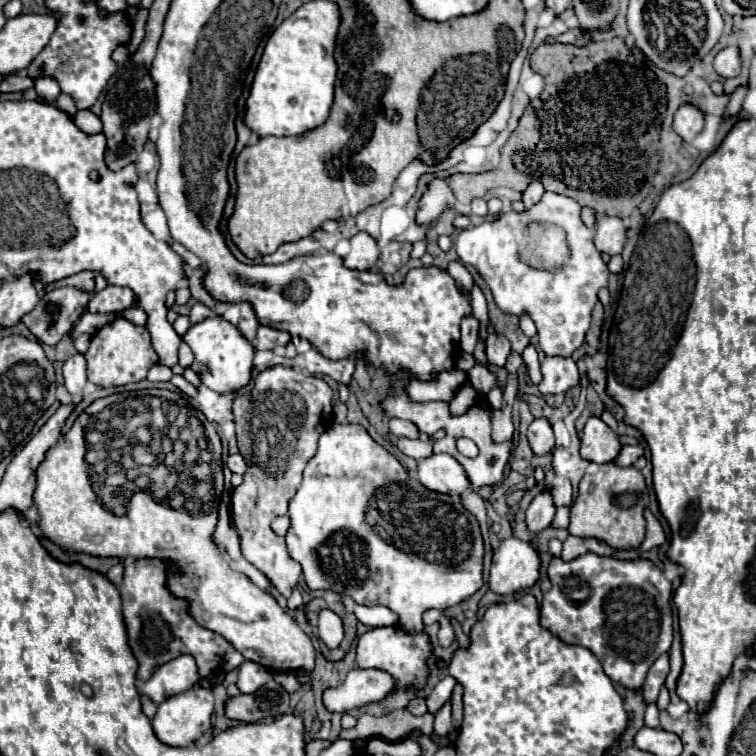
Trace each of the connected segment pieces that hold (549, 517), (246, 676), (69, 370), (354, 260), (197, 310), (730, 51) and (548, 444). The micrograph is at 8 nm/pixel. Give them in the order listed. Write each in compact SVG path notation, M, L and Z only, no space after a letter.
M541 491L529 505L529 509L525 511L525 521L527 521L527 529L537 535L543 529L547 529L553 521L555 515L555 505L553 499L549 495L549 491Z
M245 661L239 669L239 681L237 687L241 693L255 693L259 687L263 687L263 683L267 683L267 679L271 679L271 671L267 671L265 667L259 667L259 663L251 663Z
M73 355L63 363L63 379L65 387L71 395L81 395L85 383L87 383L87 367L83 355Z
M357 233L355 237L351 237L351 251L347 257L343 257L343 263L349 269L357 269L357 271L369 271L379 259L379 247L375 243L375 239L371 239L371 235L367 233Z
M195 303L195 305L191 307L189 321L191 321L191 323L199 323L199 321L207 319L209 315L211 315L211 309L207 309L207 307L205 307L205 305L201 305L201 303Z
M735 45L731 47L725 47L723 51L717 53L715 61L715 71L723 77L723 79L729 79L729 77L737 77L739 71L741 71L741 57L739 57L739 49Z
M545 417L535 419L529 425L527 437L529 437L531 449L533 449L535 455L545 455L555 447L555 435L553 435L553 429L551 429L551 425L549 425L549 421Z

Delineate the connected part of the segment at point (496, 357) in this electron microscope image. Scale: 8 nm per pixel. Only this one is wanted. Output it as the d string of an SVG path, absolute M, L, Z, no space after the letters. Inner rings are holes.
M489 335L485 345L487 345L487 361L497 367L505 367L507 357L511 353L509 339L505 335Z

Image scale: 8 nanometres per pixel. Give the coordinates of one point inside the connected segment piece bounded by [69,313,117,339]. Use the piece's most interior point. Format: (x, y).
(88, 322)

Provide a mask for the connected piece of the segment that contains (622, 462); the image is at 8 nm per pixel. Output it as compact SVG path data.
M625 445L625 447L619 451L619 455L613 459L613 463L619 465L619 467L629 467L629 465L633 465L641 455L643 455L643 447L641 447L641 445Z

